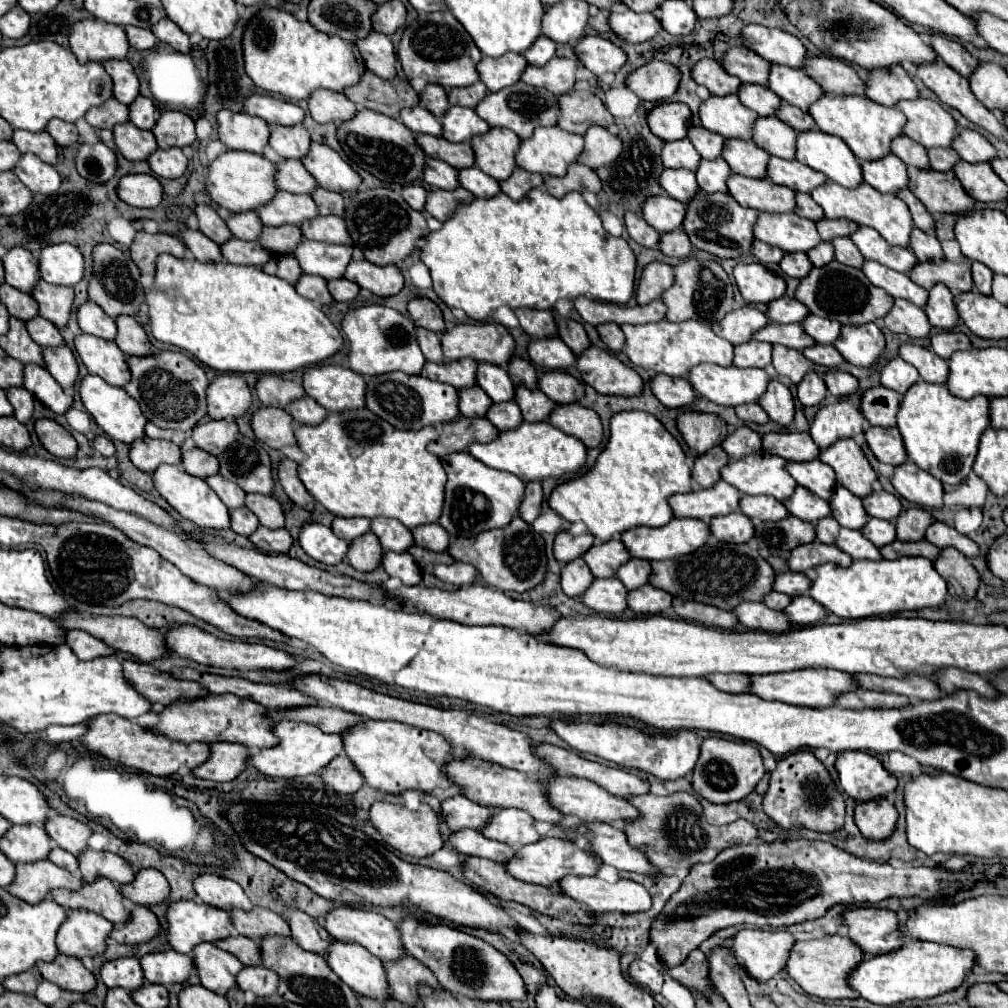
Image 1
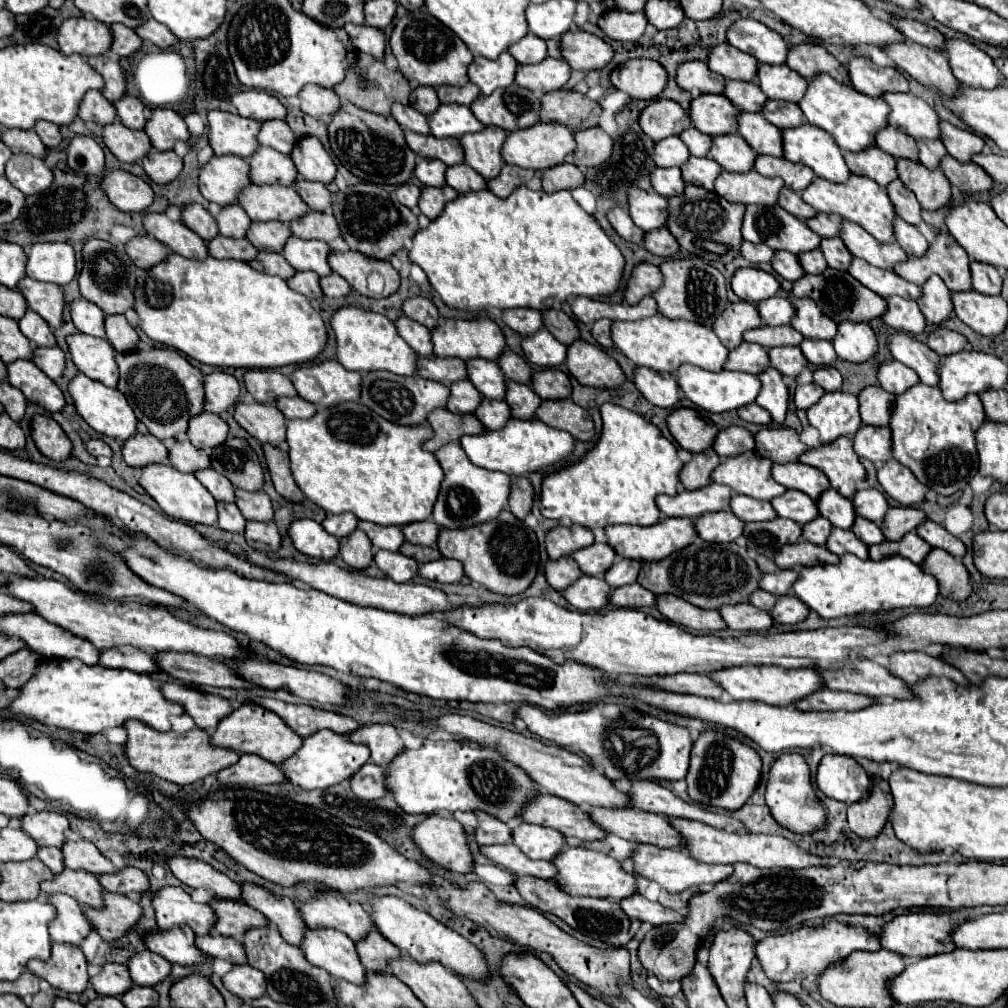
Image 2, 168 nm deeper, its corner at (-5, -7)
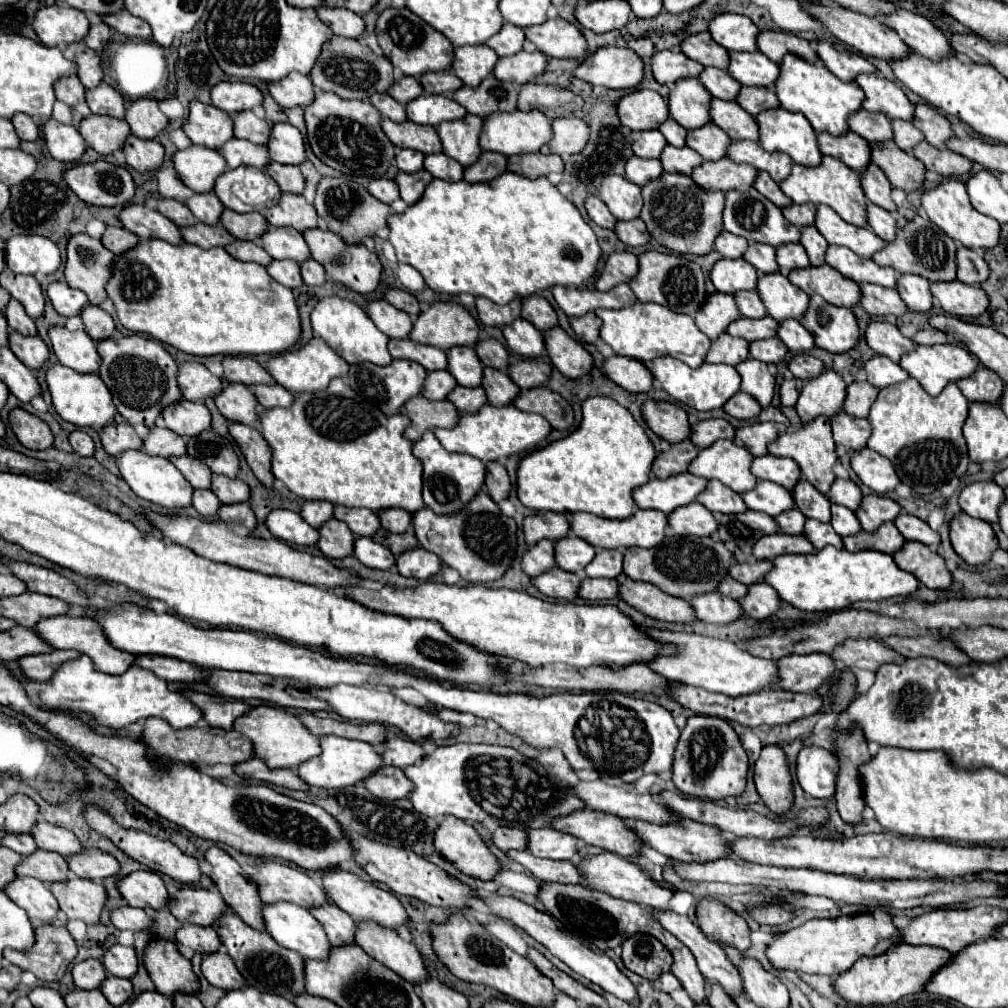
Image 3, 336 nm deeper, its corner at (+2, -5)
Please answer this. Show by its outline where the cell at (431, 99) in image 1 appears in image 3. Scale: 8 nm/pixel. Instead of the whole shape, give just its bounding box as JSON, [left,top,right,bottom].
[387,76,423,104]

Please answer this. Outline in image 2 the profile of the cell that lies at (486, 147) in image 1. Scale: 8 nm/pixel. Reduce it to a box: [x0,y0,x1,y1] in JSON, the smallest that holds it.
[460,128,508,180]

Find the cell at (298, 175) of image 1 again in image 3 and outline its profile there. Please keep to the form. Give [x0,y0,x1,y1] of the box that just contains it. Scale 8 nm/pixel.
[219,138,271,168]

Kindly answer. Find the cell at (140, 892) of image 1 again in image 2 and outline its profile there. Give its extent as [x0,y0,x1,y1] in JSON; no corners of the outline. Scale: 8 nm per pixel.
[98,866,150,896]

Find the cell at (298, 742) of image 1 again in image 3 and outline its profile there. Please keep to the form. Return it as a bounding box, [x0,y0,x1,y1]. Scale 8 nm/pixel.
[297,736,385,788]

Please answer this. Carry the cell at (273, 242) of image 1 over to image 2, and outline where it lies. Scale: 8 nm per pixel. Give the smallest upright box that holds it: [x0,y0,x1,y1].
[246,222,292,252]

